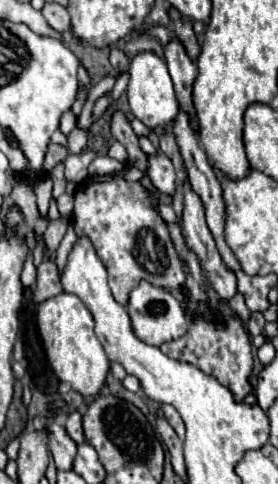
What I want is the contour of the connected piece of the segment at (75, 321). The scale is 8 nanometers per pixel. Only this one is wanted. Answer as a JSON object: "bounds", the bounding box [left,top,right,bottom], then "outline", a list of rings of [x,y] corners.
{"bounds":[38,292,110,396],"outline":[[[62,292],[60,296],[42,302],[38,308],[38,332],[46,348],[52,372],[82,396],[96,396],[110,372],[110,360],[100,340],[96,340],[92,314],[82,304],[82,300],[74,294]]]}

